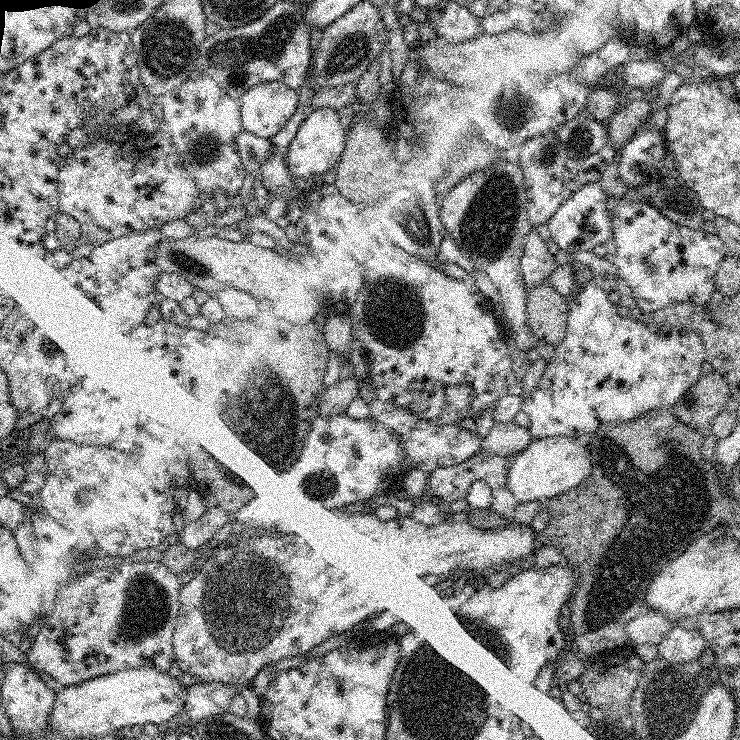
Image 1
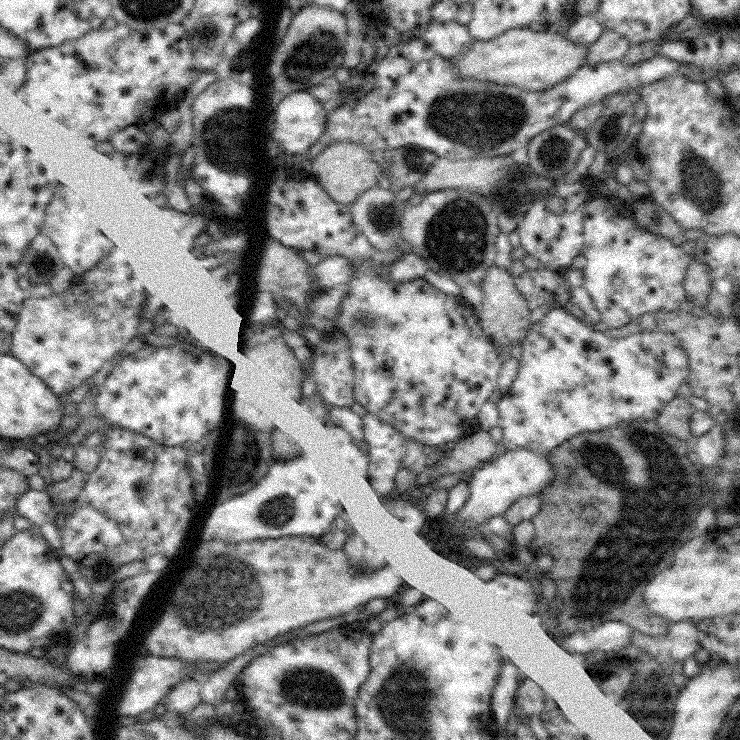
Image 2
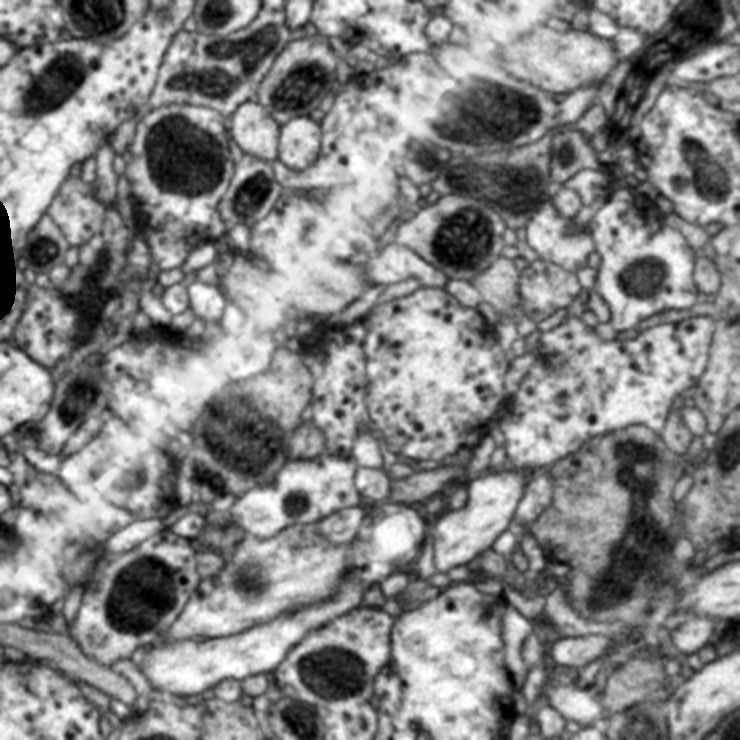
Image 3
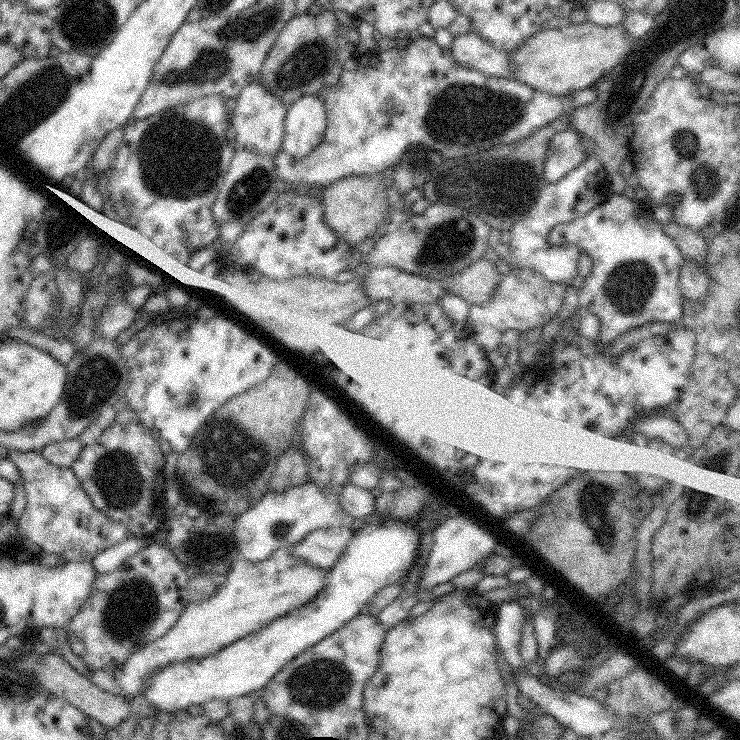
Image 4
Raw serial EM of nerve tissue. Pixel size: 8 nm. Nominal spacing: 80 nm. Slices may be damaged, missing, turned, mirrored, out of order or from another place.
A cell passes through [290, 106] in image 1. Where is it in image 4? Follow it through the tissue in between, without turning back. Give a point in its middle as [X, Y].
[258, 121]

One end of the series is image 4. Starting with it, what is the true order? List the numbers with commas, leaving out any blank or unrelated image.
4, 3, 2, 1

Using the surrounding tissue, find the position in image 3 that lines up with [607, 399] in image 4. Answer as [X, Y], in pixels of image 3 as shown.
[623, 386]

